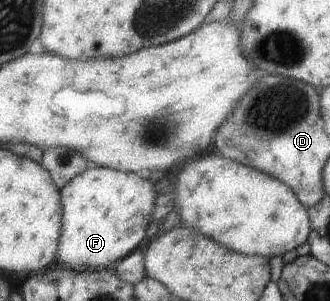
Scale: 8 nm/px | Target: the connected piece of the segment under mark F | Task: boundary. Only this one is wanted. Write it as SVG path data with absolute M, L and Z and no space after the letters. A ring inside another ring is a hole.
M96 166L85 169L76 177L68 180L59 189L63 214L61 215L61 232L55 253L58 266L73 270L111 269L117 261L136 248L143 248L148 242L147 225L152 221L152 209L157 198L157 189L153 181L146 181L136 172L121 172L112 168Z

